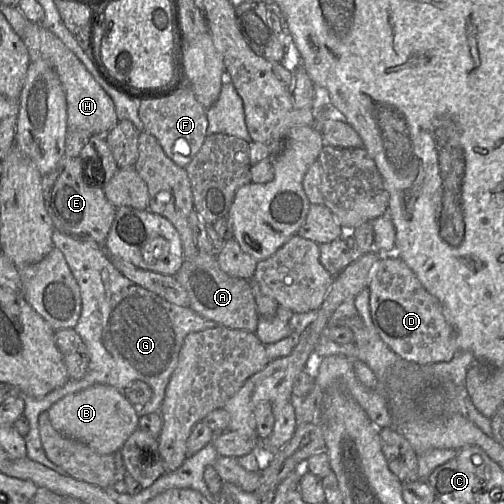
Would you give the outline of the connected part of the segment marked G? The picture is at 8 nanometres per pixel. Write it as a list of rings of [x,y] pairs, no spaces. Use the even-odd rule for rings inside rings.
[[[59,230],[53,232],[54,247],[60,249],[64,254],[69,268],[75,277],[81,292],[82,310],[78,323],[74,330],[82,338],[90,356],[89,368],[86,375],[80,380],[69,380],[64,386],[57,388],[43,397],[25,396],[24,415],[29,422],[29,432],[24,437],[27,450],[27,458],[39,463],[61,475],[67,473],[46,456],[39,434],[39,415],[56,403],[61,398],[80,392],[93,385],[105,384],[112,386],[124,394],[125,389],[136,380],[147,383],[152,389],[152,397],[138,409],[139,416],[160,412],[167,385],[172,373],[177,367],[179,352],[186,336],[192,332],[215,328],[218,324],[207,320],[194,312],[190,307],[182,307],[173,304],[150,290],[134,283],[125,277],[112,263],[108,253],[102,244],[92,240],[83,240],[72,237]]]

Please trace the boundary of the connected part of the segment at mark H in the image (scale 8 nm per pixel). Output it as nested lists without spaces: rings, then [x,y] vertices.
[[[29,21],[23,31],[22,39],[28,48],[31,62],[37,60],[49,62],[57,73],[66,94],[68,128],[84,129],[92,135],[97,135],[109,132],[118,124],[119,120],[111,97],[59,37],[41,23]]]

